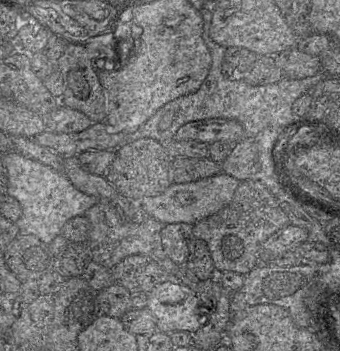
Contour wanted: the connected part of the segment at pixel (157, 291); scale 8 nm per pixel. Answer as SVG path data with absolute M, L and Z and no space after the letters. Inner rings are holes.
M169 279L152 289L147 294L147 308L160 332L194 333L201 327L198 294L176 279Z

